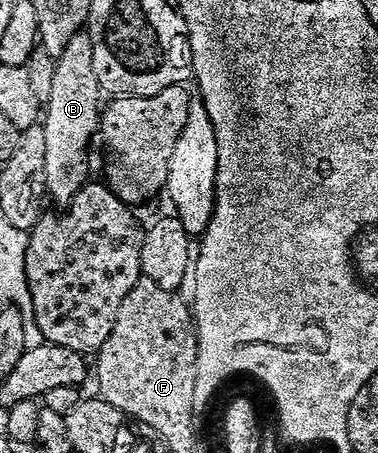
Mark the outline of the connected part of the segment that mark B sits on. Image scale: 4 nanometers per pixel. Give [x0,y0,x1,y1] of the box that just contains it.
[40,31,103,207]

